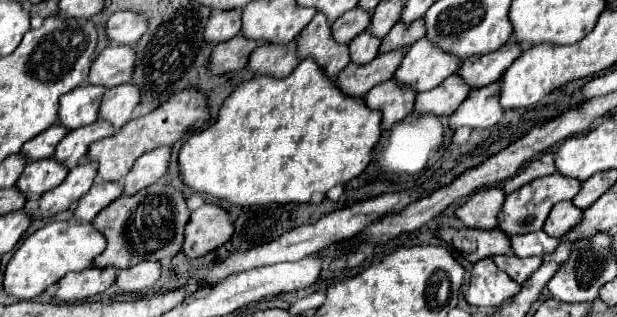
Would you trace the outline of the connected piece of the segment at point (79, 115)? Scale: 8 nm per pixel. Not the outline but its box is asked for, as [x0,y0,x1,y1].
[59,84,107,130]

